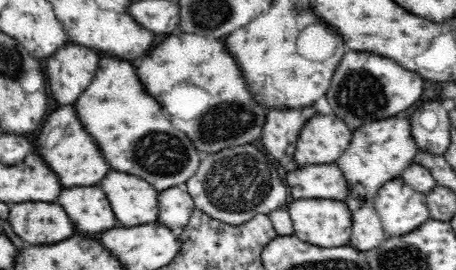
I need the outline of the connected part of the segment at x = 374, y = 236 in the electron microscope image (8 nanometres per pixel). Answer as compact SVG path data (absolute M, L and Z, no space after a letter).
M408 113L401 116L370 121L368 124L352 129L354 138L348 145L348 150L342 153L335 163L348 181L348 196L346 205L352 210L352 240L349 244L358 250L372 250L378 248L387 237L380 218L374 206L374 197L386 182L401 176L402 172L411 166L414 156L420 148L412 137L412 125Z

